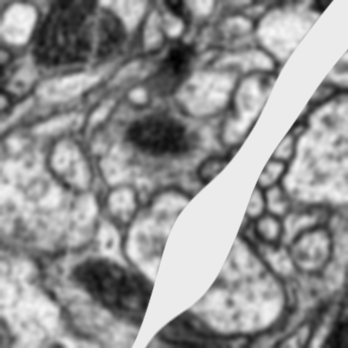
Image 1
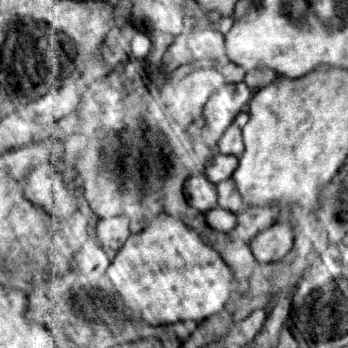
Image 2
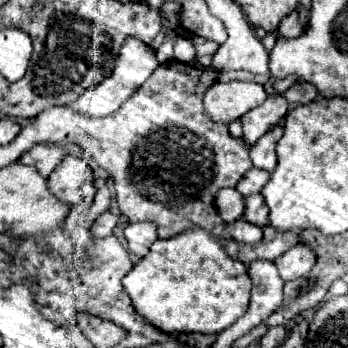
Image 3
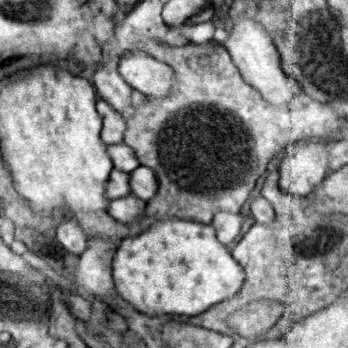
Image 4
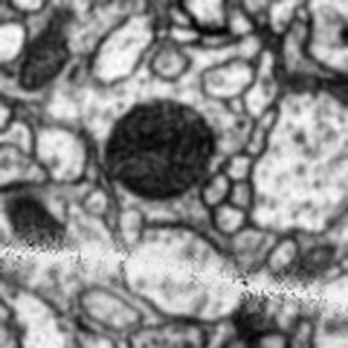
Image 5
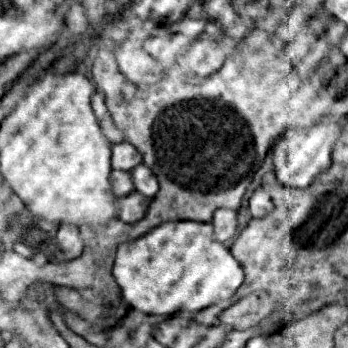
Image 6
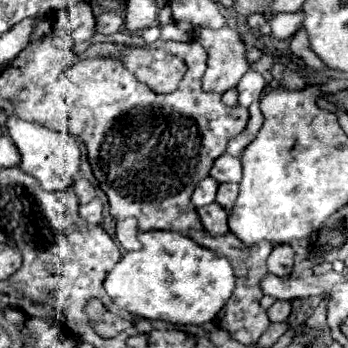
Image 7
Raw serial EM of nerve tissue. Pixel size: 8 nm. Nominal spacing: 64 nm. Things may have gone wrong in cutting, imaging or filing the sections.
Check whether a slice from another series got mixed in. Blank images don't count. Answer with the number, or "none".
none

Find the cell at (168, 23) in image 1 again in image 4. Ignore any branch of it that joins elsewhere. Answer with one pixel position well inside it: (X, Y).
(198, 34)

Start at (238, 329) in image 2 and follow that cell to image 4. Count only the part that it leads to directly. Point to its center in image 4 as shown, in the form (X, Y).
(80, 308)

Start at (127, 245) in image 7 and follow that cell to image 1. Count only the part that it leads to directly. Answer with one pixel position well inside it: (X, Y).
(121, 204)

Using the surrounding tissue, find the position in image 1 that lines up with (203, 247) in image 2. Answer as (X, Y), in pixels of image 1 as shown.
(255, 259)

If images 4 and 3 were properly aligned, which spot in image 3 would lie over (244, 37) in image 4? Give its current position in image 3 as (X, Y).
(143, 49)

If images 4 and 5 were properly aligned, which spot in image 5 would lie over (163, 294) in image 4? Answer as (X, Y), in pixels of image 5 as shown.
(200, 296)

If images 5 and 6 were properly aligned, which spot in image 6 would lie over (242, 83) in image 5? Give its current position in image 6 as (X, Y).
(128, 71)

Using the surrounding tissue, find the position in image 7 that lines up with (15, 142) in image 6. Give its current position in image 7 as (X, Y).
(337, 160)

